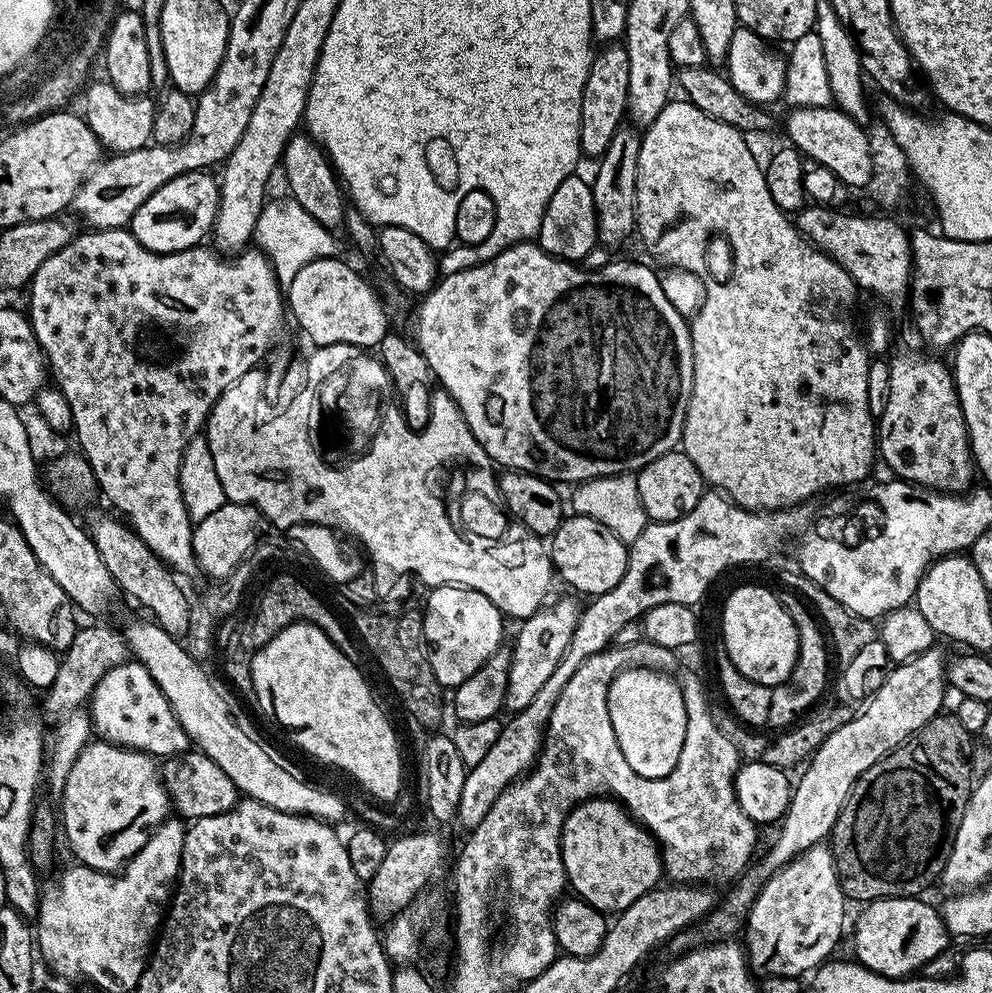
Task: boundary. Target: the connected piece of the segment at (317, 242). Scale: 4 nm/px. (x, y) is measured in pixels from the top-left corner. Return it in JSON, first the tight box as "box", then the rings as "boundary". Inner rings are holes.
{"box":[253,198,337,288],"boundary":[[[272,198],[265,203],[262,214],[259,215],[258,222],[255,224],[253,241],[270,260],[272,269],[275,271],[276,280],[279,281],[281,287],[286,288],[294,280],[298,271],[302,270],[303,266],[316,260],[331,259],[337,255],[336,240],[333,236],[335,235],[329,229],[322,227],[312,215],[306,214],[295,200],[291,198],[275,200],[275,198]]]}

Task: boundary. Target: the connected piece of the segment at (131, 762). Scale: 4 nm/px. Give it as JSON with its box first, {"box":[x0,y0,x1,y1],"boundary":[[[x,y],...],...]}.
{"box":[59,739,170,874],"boundary":[[[101,739],[89,742],[82,754],[78,754],[59,804],[64,836],[73,854],[80,859],[77,861],[95,872],[113,874],[121,871],[131,856],[146,846],[170,812],[168,790],[157,761],[146,752],[121,748]]]}

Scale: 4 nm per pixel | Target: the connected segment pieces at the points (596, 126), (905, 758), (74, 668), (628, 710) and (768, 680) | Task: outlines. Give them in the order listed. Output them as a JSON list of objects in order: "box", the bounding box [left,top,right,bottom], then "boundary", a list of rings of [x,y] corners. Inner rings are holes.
[{"box":[580,42,629,158],"boundary":[[[610,42],[603,45],[600,52],[593,55],[589,74],[587,74],[586,86],[582,92],[582,116],[580,118],[580,151],[585,157],[599,158],[610,146],[610,138],[625,123],[628,111],[629,94],[629,54],[623,43]]]},{"box":[830,714,974,902],"boundary":[[[955,714],[935,716],[930,722],[926,722],[926,726],[919,728],[913,736],[900,743],[892,752],[887,752],[874,766],[870,766],[870,770],[866,770],[860,775],[858,782],[854,782],[854,786],[850,790],[850,794],[834,822],[830,837],[832,861],[836,867],[840,889],[844,891],[845,897],[849,901],[871,902],[874,900],[885,900],[887,896],[919,897],[921,894],[924,894],[924,891],[935,880],[937,883],[941,879],[944,864],[947,862],[948,855],[952,849],[952,840],[956,837],[956,831],[962,822],[962,814],[966,814],[966,806],[969,798],[972,796],[974,787],[974,775],[972,776],[971,770],[968,769],[968,740],[970,740],[970,734],[966,730],[966,726],[962,726],[962,722],[958,722]]]},{"box":[42,626,129,722],"boundary":[[[108,626],[79,627],[74,641],[62,654],[57,677],[45,693],[46,700],[42,702],[45,719],[50,722],[61,720],[79,711],[105,674],[114,666],[127,663],[129,658],[128,643],[121,631],[116,632]]]},{"box":[608,666,686,780],"boundary":[[[633,666],[618,672],[614,682],[610,682],[608,691],[608,709],[610,710],[610,726],[614,726],[614,738],[618,738],[618,746],[622,750],[622,758],[630,762],[634,774],[642,778],[657,780],[666,778],[670,770],[678,762],[682,754],[682,746],[686,738],[686,702],[679,683],[671,680],[664,672],[655,672],[645,666]]]},{"box":[720,584,798,689],"boundary":[[[744,584],[734,589],[725,598],[724,609],[720,612],[720,632],[724,635],[723,655],[728,656],[733,666],[746,678],[773,689],[794,670],[794,662],[798,658],[798,630],[775,591],[772,593],[760,584]]]}]

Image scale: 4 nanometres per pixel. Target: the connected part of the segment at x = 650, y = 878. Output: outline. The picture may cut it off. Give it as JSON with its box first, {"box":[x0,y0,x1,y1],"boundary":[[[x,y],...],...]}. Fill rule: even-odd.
{"box":[560,798,662,914],"boundary":[[[611,798],[583,800],[568,811],[560,831],[560,857],[567,887],[605,914],[625,912],[662,880],[660,845],[629,816],[620,801]]]}

